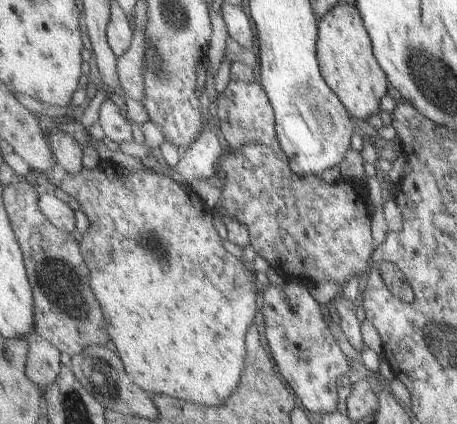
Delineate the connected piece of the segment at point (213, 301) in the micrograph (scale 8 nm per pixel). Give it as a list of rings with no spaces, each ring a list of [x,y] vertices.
[[[110,164],[95,168],[84,167],[80,172],[73,173],[65,170],[59,188],[75,198],[80,210],[89,221],[89,228],[84,233],[84,239],[80,240],[81,253],[91,270],[90,282],[92,292],[96,295],[102,307],[111,340],[121,359],[126,364],[131,379],[150,394],[169,394],[176,398],[184,398],[185,401],[196,402],[197,405],[220,406],[223,405],[239,388],[246,362],[249,326],[258,310],[257,281],[254,274],[244,266],[240,257],[233,256],[222,244],[218,230],[214,228],[212,214],[198,194],[184,190],[181,182],[174,182],[170,176],[166,176],[155,165],[146,170],[128,170],[120,166]]]

